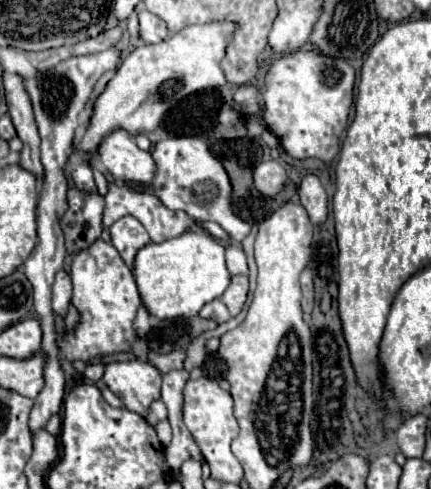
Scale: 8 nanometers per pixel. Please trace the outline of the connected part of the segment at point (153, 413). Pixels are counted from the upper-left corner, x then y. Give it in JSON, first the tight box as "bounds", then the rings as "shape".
{"bounds":[145,399,167,425],"shape":[[[161,399],[153,401],[153,405],[149,405],[149,413],[147,413],[145,417],[147,417],[147,421],[153,423],[153,425],[159,423],[161,419],[165,419],[165,417],[167,417],[167,409],[165,409],[163,401],[161,401]]]}

